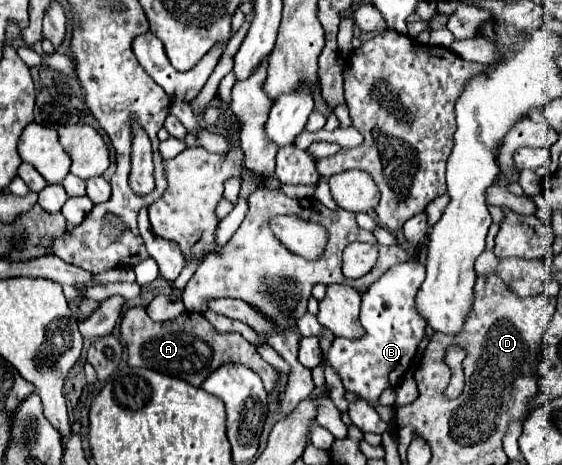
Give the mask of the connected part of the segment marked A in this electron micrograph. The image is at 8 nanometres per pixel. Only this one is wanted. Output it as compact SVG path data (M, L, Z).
M134 306L128 308L128 312L122 316L120 328L122 328L122 342L126 344L128 350L130 366L150 368L168 376L182 378L192 386L200 386L222 364L236 362L254 370L262 378L266 392L272 392L278 382L276 370L260 358L256 348L246 338L242 338L238 332L230 332L230 334L216 332L214 326L198 312L184 312L174 320L154 322L146 314L146 308Z

